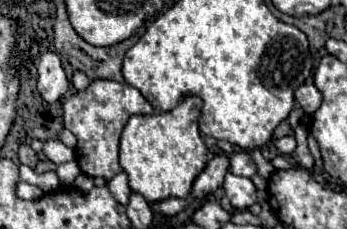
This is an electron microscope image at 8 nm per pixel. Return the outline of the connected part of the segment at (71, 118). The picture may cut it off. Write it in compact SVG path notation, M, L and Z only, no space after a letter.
M94 80L84 92L74 94L64 100L64 128L68 128L76 138L76 162L84 174L90 178L102 176L110 180L122 168L118 164L118 140L128 118L134 114L152 114L150 102L130 84L120 84L114 80Z

